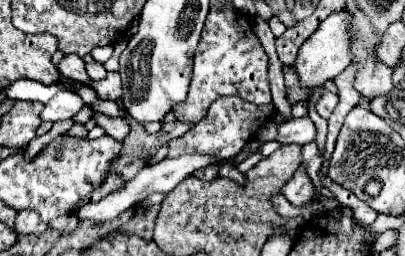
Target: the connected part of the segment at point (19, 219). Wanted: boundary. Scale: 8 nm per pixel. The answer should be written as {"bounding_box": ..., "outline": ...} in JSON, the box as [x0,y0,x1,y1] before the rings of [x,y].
{"bounding_box":[16,209,46,235],"outline":[[[24,209],[24,211],[18,211],[16,215],[16,233],[18,235],[40,235],[46,231],[46,223],[40,219],[40,215],[36,211],[30,211],[30,209]]]}

